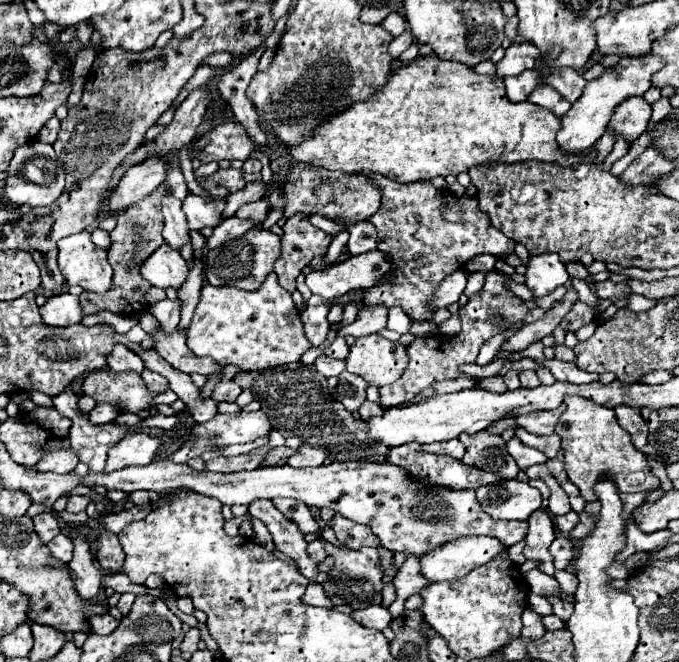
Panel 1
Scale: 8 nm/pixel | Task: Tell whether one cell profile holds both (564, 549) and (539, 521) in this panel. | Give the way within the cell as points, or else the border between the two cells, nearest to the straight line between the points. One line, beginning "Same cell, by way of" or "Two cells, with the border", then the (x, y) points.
Two cells, with the border (557, 569), (555, 567), (554, 559), (552, 554), (550, 554), (549, 549), (552, 545), (552, 542), (554, 542), (554, 540), (557, 538), (558, 534)

